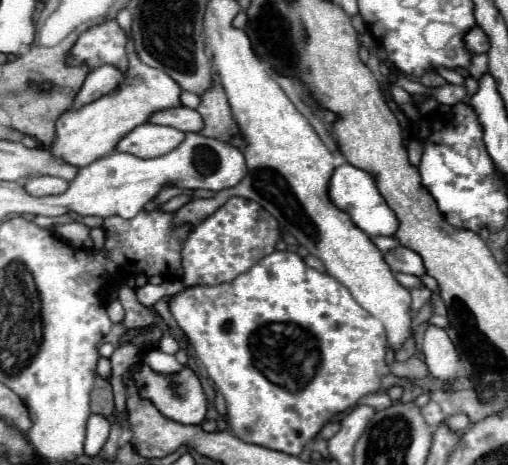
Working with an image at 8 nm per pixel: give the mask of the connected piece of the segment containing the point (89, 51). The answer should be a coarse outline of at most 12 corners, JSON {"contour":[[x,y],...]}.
{"contour":[[115,20],[85,30],[67,66],[129,68],[125,30]]}

